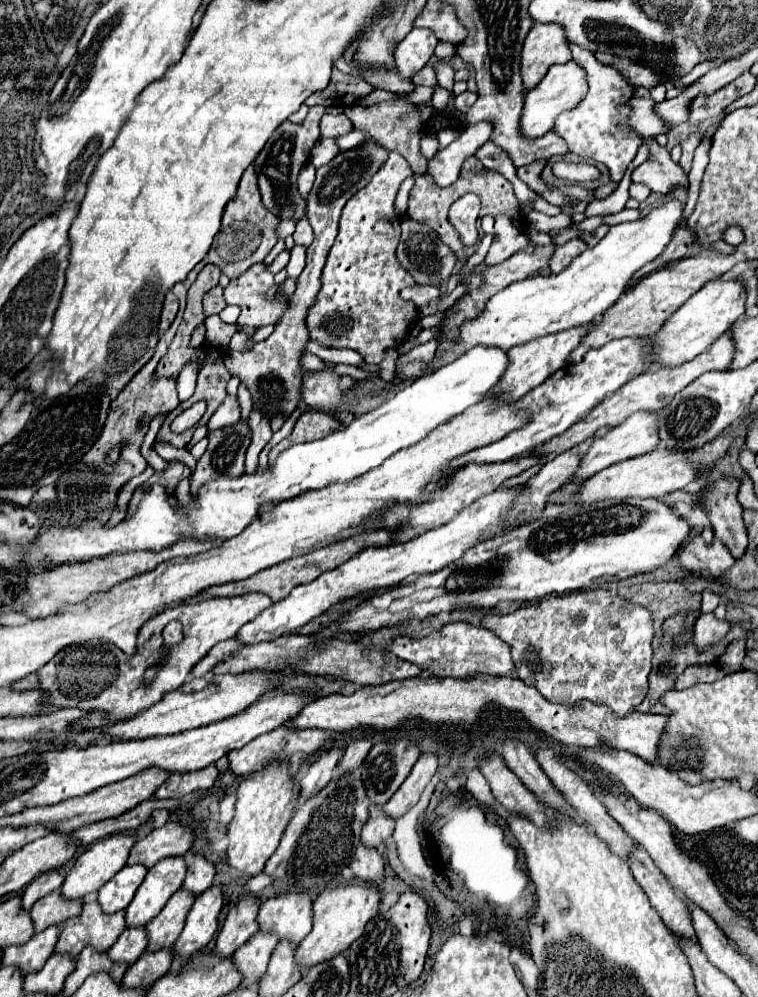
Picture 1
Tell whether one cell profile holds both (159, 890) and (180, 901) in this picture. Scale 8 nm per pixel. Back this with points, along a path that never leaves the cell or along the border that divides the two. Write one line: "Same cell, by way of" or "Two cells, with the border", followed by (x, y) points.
Two cells, with the border (146, 926), (162, 911), (170, 897), (178, 889), (182, 888)

